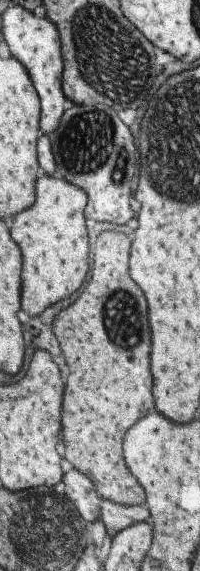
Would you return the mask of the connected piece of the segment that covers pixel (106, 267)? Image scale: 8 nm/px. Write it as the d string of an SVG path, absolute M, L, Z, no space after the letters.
M103 231L97 235L93 243L91 283L87 281L79 297L71 305L61 309L53 321L52 331L68 371L67 379L63 380L65 389L61 398L61 437L65 443L65 459L89 478L101 499L124 506L140 506L145 501L145 495L135 477L125 467L121 437L127 427L133 425L137 417L141 417L141 413L147 413L149 407L153 409L149 373L151 337L143 293L127 275L130 243L123 233L115 233Z

